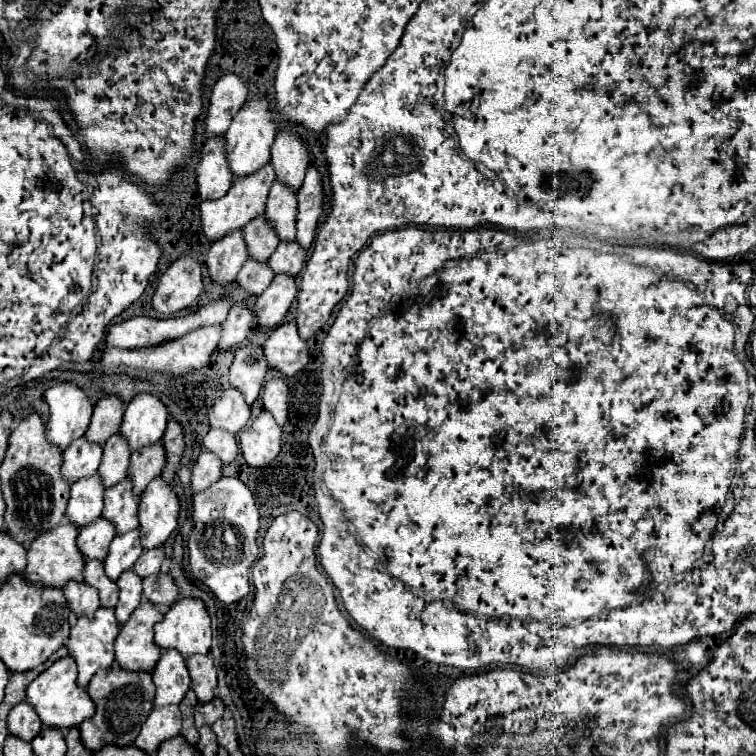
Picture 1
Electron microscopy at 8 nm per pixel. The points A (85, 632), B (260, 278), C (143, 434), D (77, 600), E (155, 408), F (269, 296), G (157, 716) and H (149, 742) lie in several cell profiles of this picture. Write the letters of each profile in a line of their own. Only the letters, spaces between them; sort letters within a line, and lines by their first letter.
A
B
C E
D
F
G H

